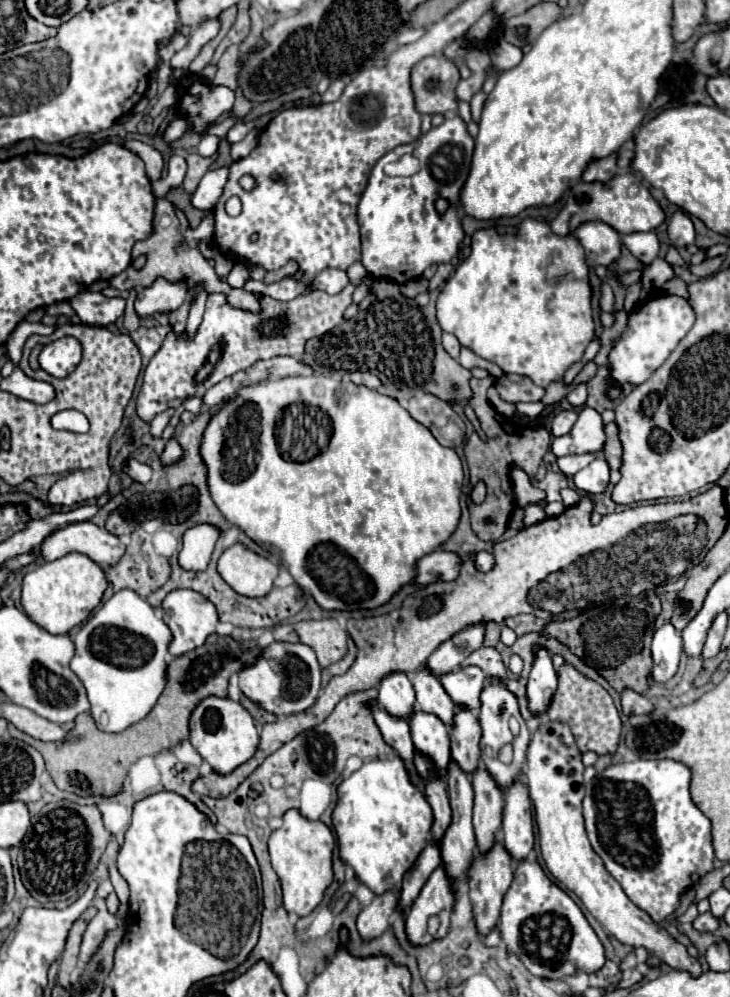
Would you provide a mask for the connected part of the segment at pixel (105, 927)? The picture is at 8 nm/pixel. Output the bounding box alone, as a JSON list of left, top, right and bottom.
[79,897,119,966]

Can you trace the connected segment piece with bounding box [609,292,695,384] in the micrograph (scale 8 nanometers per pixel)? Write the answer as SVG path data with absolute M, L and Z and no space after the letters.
M655 292L653 300L641 302L637 310L629 316L629 328L621 336L621 340L613 346L609 356L609 368L611 376L617 384L641 384L647 380L675 350L679 340L689 332L689 328L695 322L695 314L685 298L677 296L665 296Z

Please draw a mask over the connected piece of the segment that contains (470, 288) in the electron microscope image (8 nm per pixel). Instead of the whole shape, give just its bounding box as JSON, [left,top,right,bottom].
[437,218,595,386]

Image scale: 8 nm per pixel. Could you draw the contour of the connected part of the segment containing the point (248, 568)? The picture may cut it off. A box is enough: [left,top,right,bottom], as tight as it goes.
[217,542,279,598]

